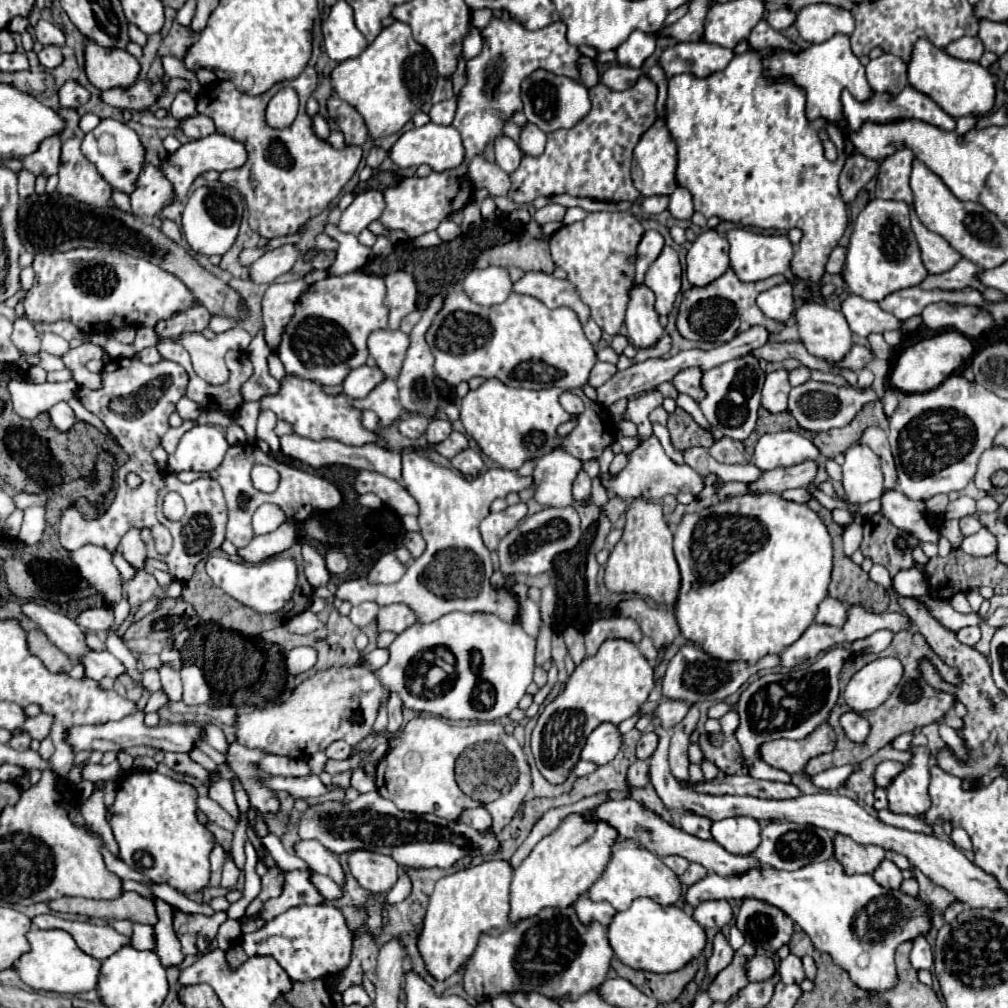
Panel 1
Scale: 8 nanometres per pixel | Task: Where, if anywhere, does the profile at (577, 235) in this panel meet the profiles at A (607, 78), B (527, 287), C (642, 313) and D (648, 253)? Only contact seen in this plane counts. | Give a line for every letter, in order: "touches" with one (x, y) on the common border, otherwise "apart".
A: apart
B: touches (580, 297)
C: touches (627, 303)
D: touches (635, 257)

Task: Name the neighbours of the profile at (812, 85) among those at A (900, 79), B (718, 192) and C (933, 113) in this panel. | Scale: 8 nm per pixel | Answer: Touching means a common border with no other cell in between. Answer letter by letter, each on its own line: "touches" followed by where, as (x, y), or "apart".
A: touches (868, 81)
B: touches (804, 91)
C: touches (854, 97)

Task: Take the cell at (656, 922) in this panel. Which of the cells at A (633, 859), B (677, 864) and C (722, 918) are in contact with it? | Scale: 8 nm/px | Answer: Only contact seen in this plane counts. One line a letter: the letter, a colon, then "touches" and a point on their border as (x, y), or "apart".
A: touches (650, 899)
B: apart
C: touches (697, 921)

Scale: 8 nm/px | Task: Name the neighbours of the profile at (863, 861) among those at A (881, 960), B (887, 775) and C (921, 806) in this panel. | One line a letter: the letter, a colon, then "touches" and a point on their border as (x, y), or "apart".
A: touches (846, 872)
B: apart
C: apart

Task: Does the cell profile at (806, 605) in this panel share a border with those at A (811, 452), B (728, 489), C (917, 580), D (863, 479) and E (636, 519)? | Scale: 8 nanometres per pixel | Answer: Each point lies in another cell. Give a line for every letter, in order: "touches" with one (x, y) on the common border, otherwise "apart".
A: apart
B: touches (732, 495)
C: apart
D: apart
E: touches (678, 567)

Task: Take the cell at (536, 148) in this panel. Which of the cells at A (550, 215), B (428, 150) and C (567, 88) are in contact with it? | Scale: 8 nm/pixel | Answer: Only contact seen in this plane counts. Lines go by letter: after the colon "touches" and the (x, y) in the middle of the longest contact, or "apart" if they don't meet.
A: apart
B: apart
C: touches (537, 126)

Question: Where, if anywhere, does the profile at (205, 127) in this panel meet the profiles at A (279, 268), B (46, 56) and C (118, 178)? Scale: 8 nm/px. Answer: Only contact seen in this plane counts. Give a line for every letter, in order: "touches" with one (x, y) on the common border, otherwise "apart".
A: apart
B: apart
C: apart

